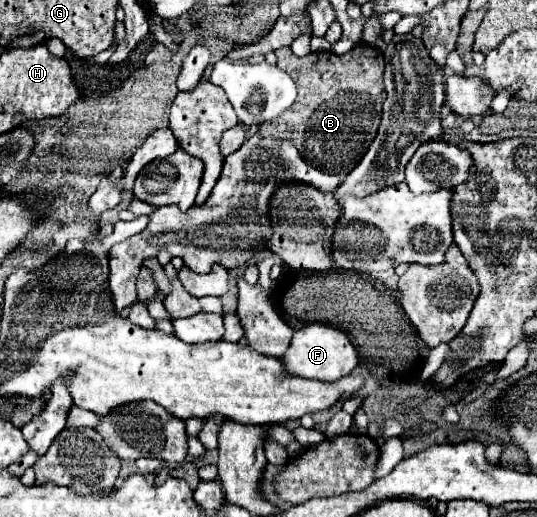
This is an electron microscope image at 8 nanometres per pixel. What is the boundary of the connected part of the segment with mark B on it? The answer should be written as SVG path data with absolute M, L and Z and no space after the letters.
M358 44L342 56L332 52L312 52L298 58L284 46L276 50L276 56L278 66L294 78L298 96L278 120L266 122L260 132L264 136L292 140L304 160L322 172L350 174L378 132L382 102L386 100L382 52L368 44Z

